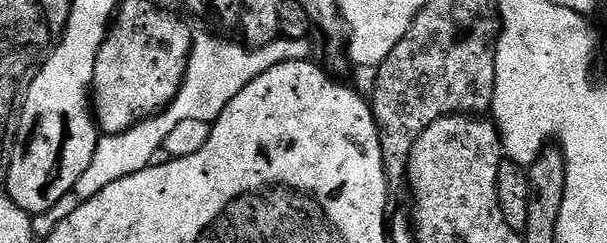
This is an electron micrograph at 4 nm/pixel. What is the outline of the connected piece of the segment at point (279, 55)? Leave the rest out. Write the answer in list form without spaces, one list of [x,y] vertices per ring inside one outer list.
[[[196,33],[191,44],[191,62],[187,65],[187,76],[183,80],[183,87],[179,89],[178,96],[166,110],[161,110],[152,118],[138,122],[131,130],[100,137],[93,160],[89,168],[85,168],[81,180],[77,180],[73,193],[86,200],[97,196],[97,192],[109,188],[109,184],[117,184],[117,180],[125,180],[125,176],[141,172],[149,166],[153,152],[163,146],[169,132],[173,132],[173,128],[177,128],[181,120],[214,123],[223,113],[223,109],[259,76],[277,68],[282,62],[305,62],[309,58],[308,43],[304,40],[280,37],[273,44],[251,49],[236,42],[222,42],[211,34]]]

